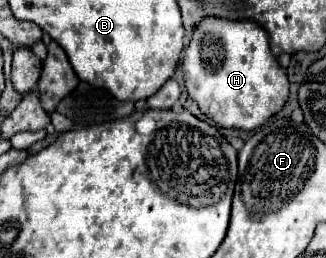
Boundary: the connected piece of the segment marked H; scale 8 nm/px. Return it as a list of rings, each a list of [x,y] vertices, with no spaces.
[[[203,20],[183,58],[185,88],[201,112],[221,128],[255,130],[287,102],[289,80],[269,50],[269,36],[253,22]]]

